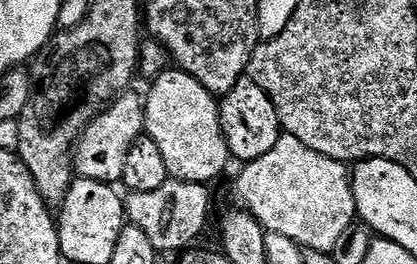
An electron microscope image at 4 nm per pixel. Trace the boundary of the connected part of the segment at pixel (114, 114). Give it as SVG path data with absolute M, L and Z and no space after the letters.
M127 91L119 95L114 103L82 132L82 137L74 146L74 172L78 177L107 183L121 182L128 150L138 137L143 136L146 128L146 102L141 92L134 92Z

